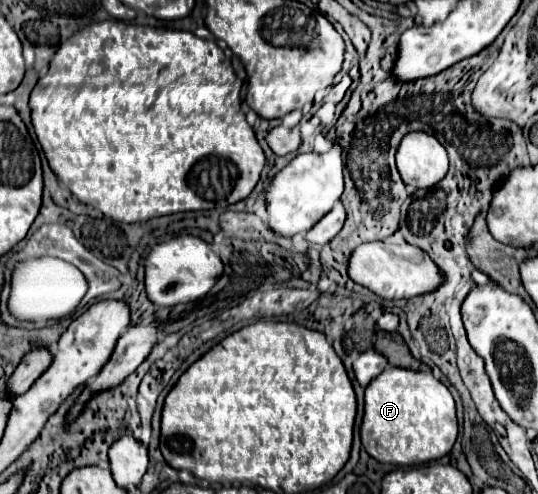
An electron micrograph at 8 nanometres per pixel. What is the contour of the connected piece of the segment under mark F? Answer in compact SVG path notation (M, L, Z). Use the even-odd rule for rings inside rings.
M387 367L365 389L365 417L361 425L363 449L393 465L413 465L447 455L457 439L459 425L451 391L431 373Z

